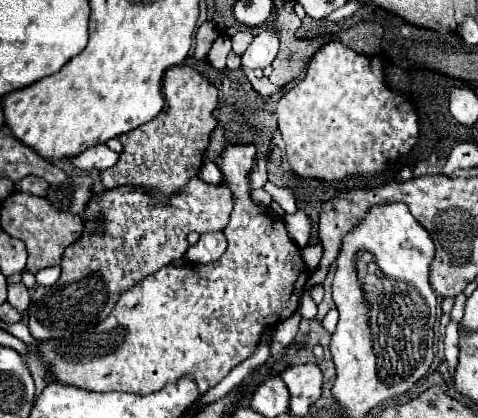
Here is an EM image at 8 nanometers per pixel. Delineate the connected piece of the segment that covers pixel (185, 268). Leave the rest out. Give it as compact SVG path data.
M226 145L226 151L220 155L220 169L226 185L234 195L234 209L230 223L224 227L228 239L228 249L220 261L210 265L180 265L180 267L162 267L154 275L148 275L132 289L122 293L122 299L116 303L112 313L98 323L92 331L68 339L50 339L40 343L40 359L46 367L52 367L54 379L60 383L74 383L76 387L88 391L126 391L148 395L164 385L178 381L184 375L190 375L198 391L204 395L210 387L218 385L236 365L246 361L258 347L262 333L276 323L288 319L296 307L298 299L308 281L308 267L302 261L300 249L290 239L282 217L276 215L270 207L250 201L252 181L248 179L258 151L256 145Z

